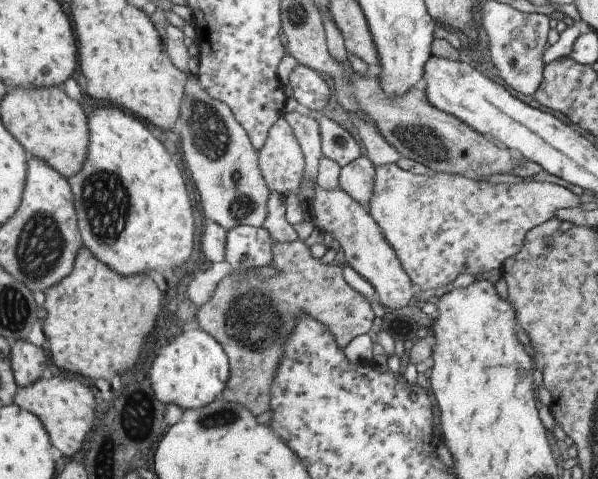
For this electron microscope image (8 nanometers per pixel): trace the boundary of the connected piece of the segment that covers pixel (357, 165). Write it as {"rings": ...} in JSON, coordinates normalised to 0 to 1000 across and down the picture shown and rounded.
{"rings":[[[600,326],[569,349],[565,390],[602,428],[615,428],[622,403],[625,347],[612,326]]]}

